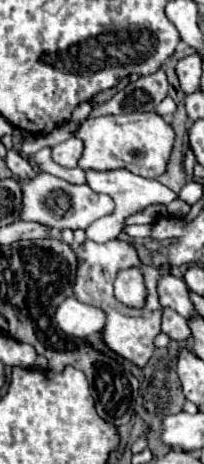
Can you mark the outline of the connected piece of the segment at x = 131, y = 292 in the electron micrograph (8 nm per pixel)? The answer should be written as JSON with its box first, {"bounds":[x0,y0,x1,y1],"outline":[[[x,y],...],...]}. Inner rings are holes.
{"bounds":[114,269,146,307],"outline":[[[140,269],[120,271],[116,277],[116,283],[114,283],[114,295],[124,305],[142,307],[144,297],[146,297],[146,287],[144,287]]]}

